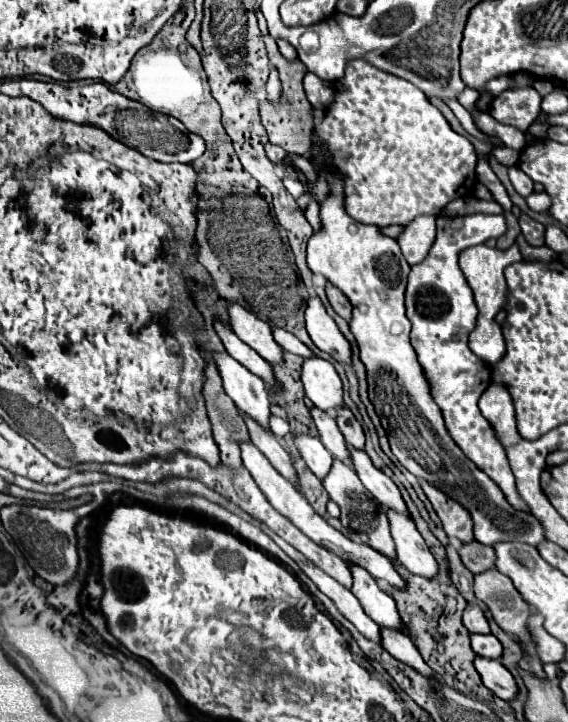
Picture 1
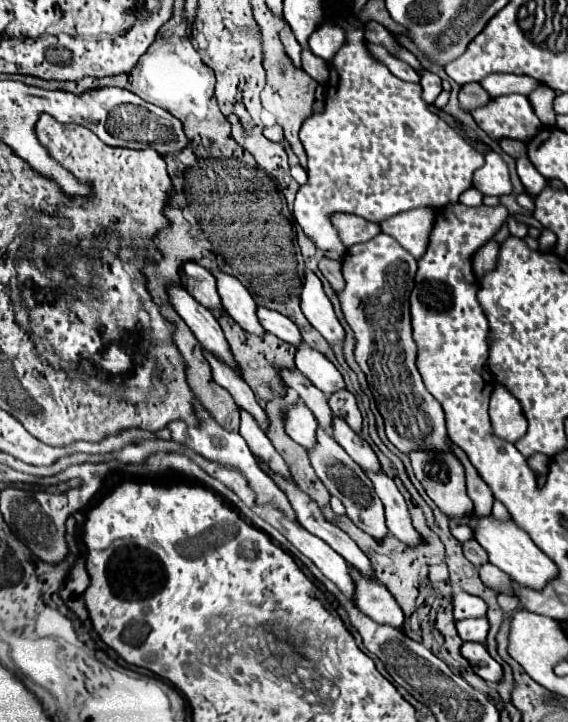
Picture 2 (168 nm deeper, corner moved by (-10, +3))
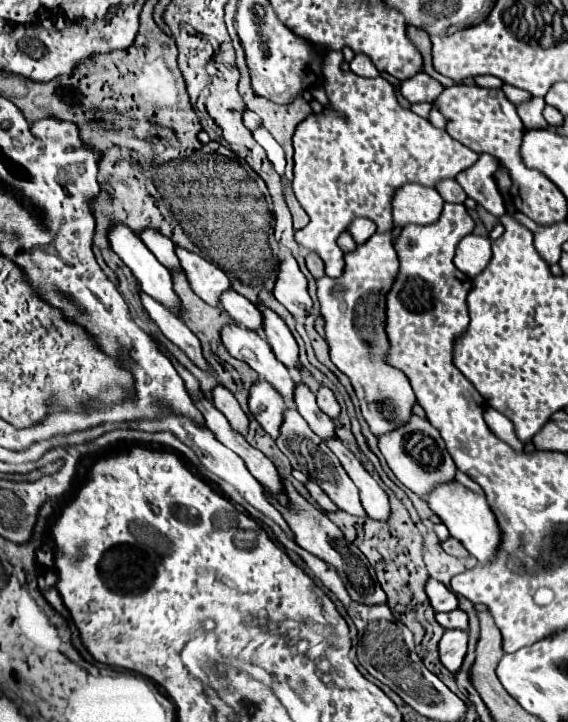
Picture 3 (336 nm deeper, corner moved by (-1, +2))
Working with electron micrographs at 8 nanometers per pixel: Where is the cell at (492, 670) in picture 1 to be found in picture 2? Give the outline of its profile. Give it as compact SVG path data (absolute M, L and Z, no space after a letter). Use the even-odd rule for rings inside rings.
M463 643L461 655L469 661L473 671L487 683L501 679L501 673L503 673L501 665L495 659L491 659L491 655L487 653L487 649L481 643Z

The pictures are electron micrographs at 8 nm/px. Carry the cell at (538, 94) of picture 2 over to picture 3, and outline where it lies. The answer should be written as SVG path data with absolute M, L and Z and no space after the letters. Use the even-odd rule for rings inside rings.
M504 84L504 86L502 86L502 90L504 90L506 98L508 98L514 106L520 106L520 104L524 104L524 102L532 100L532 96L530 96L526 90L522 90L522 88L514 88L514 86Z

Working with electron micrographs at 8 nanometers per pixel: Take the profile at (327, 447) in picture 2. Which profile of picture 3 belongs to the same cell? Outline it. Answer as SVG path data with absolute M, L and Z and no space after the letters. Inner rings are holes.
M290 408L286 410L286 422L282 424L282 434L280 438L276 440L278 448L288 456L292 468L308 474L308 478L312 478L326 494L328 498L344 512L356 516L356 518L366 518L366 512L360 504L360 496L358 496L358 488L354 486L354 482L350 480L350 476L346 474L346 470L342 468L342 464L338 462L336 454L326 446L322 444L322 440L310 430L308 422L296 412L296 408Z

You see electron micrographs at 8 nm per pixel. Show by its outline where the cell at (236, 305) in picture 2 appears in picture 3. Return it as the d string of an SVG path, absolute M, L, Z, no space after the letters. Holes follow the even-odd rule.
M176 248L176 256L180 258L180 266L192 286L192 290L210 306L220 308L222 294L230 288L230 278L212 262L202 256L190 254L188 250Z

